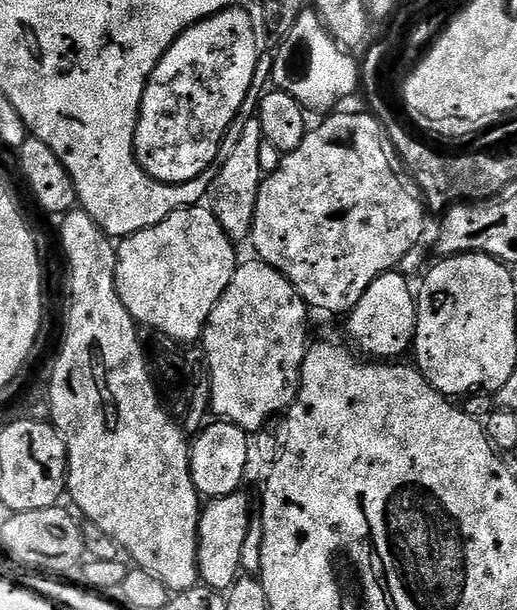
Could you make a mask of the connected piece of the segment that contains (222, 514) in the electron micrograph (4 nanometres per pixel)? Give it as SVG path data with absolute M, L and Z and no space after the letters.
M239 492L209 499L198 519L198 572L201 581L212 590L229 591L240 576L240 552L243 551L252 515L250 502L244 495Z

